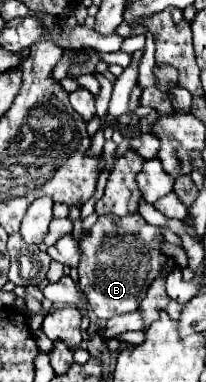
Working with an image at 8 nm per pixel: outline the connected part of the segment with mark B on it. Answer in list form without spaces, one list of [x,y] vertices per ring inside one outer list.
[[[104,214],[92,228],[84,230],[82,238],[78,240],[82,252],[78,266],[80,274],[78,288],[88,298],[90,312],[98,320],[110,320],[114,316],[138,310],[142,298],[146,296],[146,290],[150,288],[150,282],[154,282],[158,274],[168,274],[168,266],[174,266],[174,262],[170,262],[170,256],[160,252],[162,242],[164,242],[162,230],[158,226],[150,226],[140,214],[130,214],[126,218],[114,218],[114,214]]]

